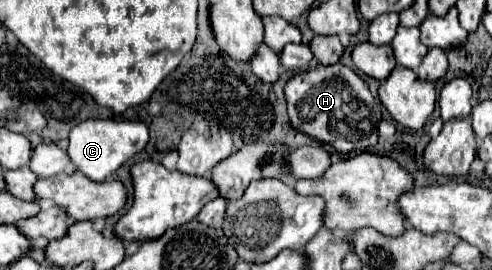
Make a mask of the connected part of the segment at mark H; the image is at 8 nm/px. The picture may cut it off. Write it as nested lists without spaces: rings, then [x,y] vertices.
[[[343,64],[317,66],[309,72],[295,74],[285,86],[289,118],[295,130],[329,144],[337,152],[371,150],[377,144],[377,126],[381,122],[381,108],[365,80]]]

